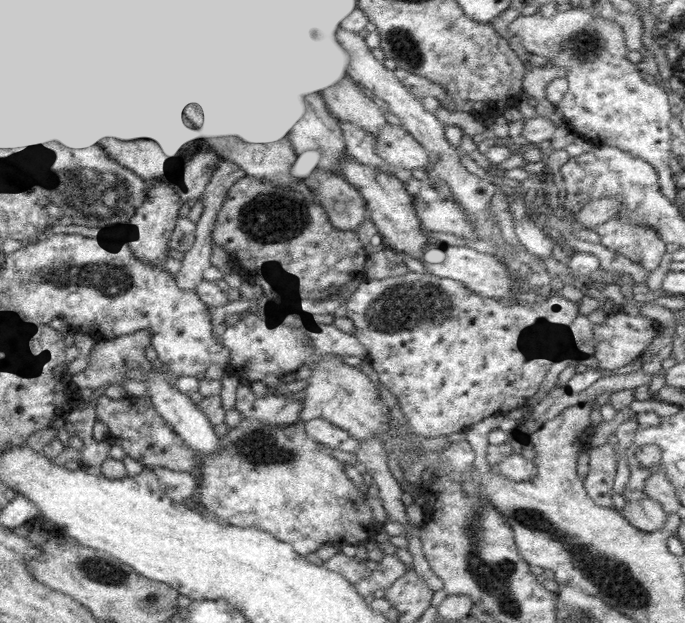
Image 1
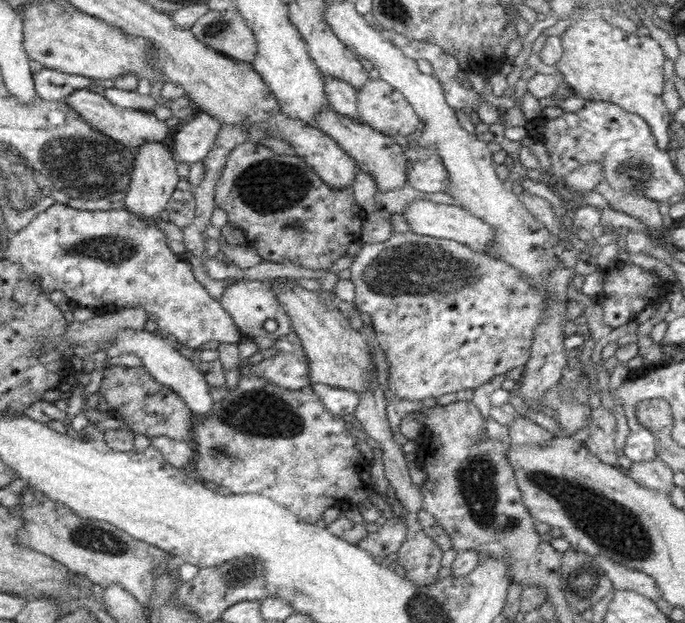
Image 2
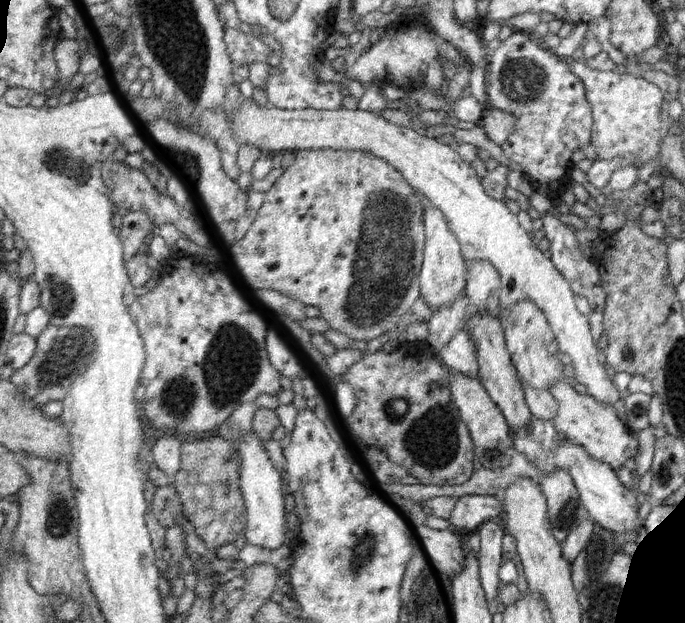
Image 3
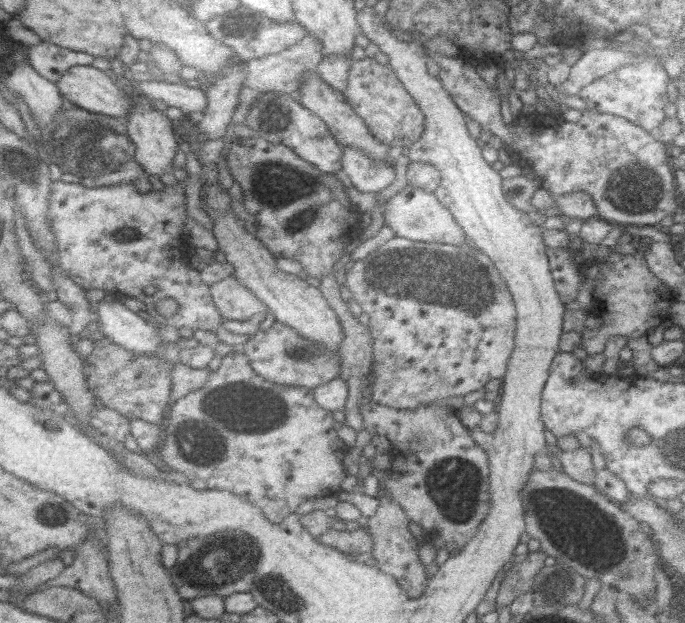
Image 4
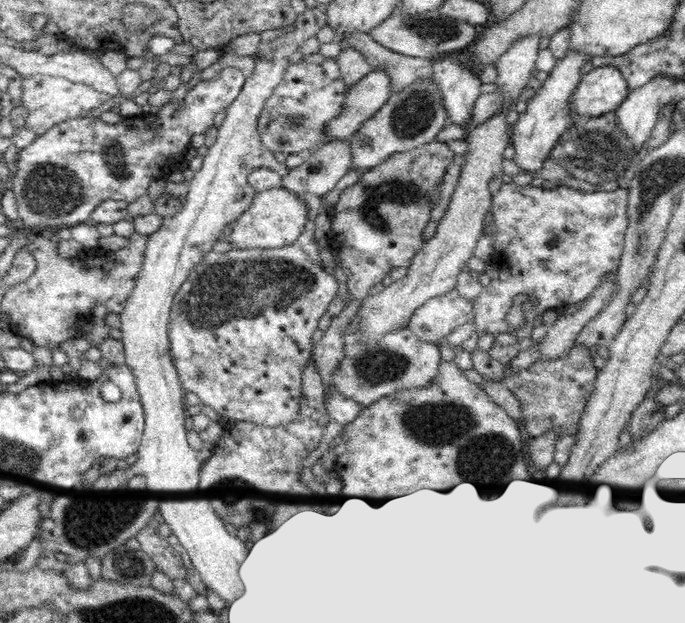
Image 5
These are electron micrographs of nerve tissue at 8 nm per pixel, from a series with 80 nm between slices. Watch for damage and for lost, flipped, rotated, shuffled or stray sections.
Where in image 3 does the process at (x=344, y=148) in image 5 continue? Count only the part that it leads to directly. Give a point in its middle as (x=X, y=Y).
(x=460, y=355)

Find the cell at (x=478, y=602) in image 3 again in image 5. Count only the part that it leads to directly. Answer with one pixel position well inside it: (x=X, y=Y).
(x=602, y=91)

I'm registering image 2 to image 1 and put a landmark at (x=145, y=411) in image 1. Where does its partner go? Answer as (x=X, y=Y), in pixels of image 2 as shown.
(x=147, y=383)

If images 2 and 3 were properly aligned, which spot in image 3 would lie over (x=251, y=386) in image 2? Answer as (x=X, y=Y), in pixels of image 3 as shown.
(x=258, y=377)

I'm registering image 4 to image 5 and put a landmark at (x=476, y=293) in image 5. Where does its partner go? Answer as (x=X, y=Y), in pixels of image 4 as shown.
(x=207, y=284)

